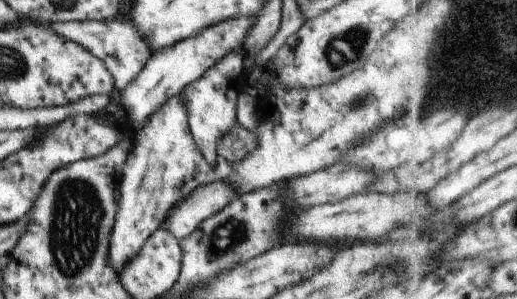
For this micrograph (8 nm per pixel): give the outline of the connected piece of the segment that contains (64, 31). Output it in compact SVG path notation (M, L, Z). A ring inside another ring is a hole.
M115 17L106 20L81 20L78 22L43 23L32 20L32 23L48 27L52 33L62 37L64 41L76 43L84 47L93 57L102 62L106 71L113 78L117 91L122 91L142 69L146 59L151 57L146 39L136 31L136 27L124 17Z

